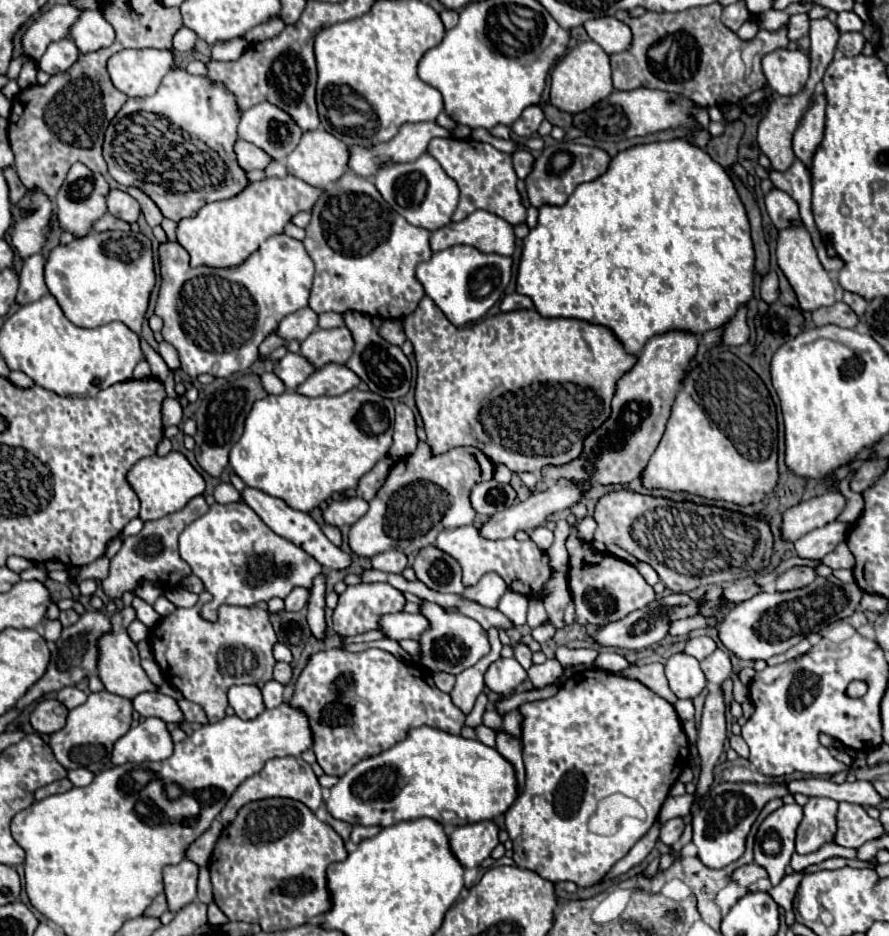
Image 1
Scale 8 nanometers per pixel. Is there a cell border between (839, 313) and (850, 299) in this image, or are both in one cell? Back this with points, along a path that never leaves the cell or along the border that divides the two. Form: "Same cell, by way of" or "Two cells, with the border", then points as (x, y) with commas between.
Two cells, with the border (841, 299), (846, 304), (848, 304), (848, 306), (852, 308), (852, 310), (863, 320)

